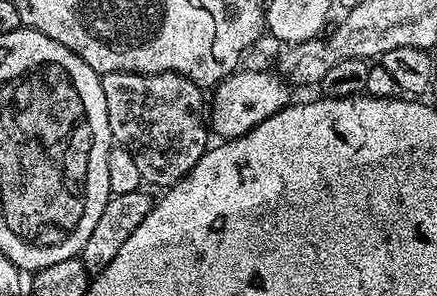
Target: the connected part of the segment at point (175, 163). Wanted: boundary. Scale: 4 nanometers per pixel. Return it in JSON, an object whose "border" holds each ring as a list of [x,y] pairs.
{"border":[[[107,72],[101,75],[105,94],[106,114],[112,140],[129,151],[140,169],[144,182],[161,185],[163,189],[175,185],[196,166],[197,160],[209,147],[208,126],[205,124],[202,88],[179,73]]]}

